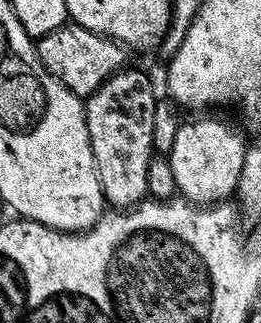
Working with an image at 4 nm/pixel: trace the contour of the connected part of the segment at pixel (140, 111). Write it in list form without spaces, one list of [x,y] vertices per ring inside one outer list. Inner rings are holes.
[[[123,66],[116,74],[112,74],[97,88],[93,94],[85,97],[86,125],[88,138],[92,142],[92,154],[96,162],[96,170],[100,178],[102,195],[107,205],[118,210],[133,208],[142,203],[148,196],[148,166],[155,155],[152,138],[152,118],[156,114],[159,97],[154,96],[154,84],[138,68]]]

